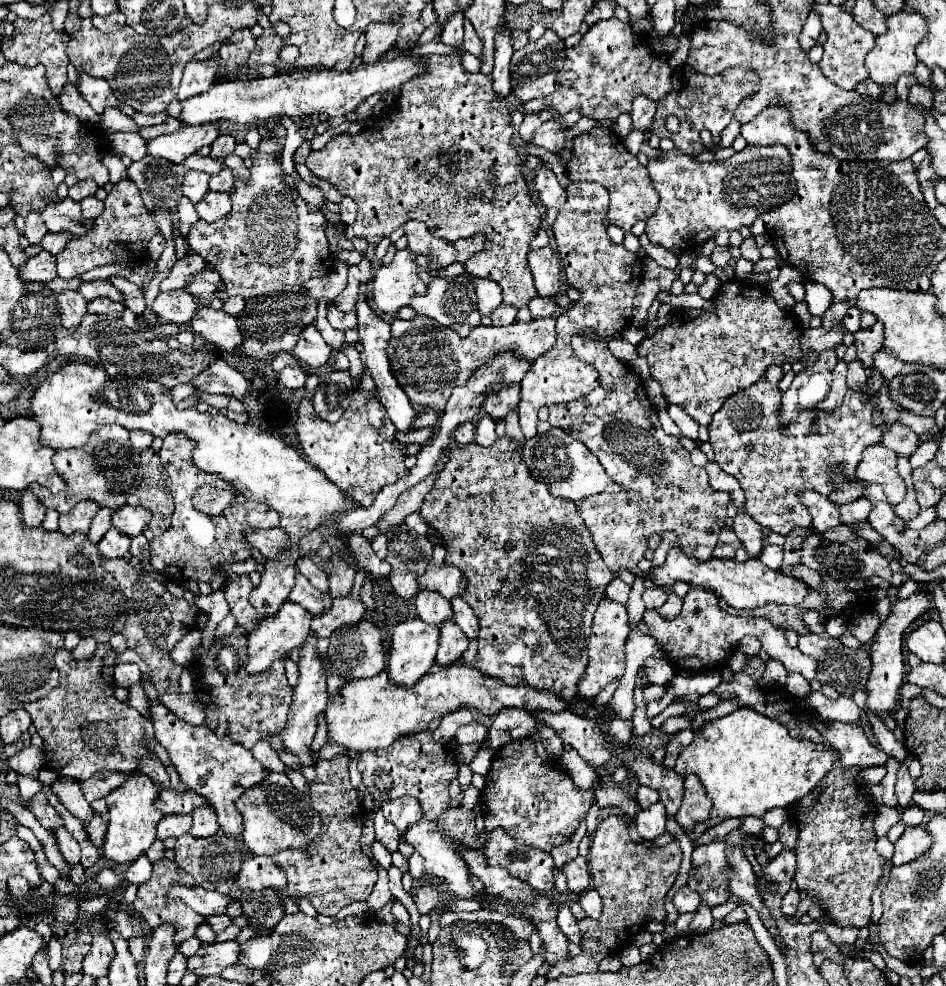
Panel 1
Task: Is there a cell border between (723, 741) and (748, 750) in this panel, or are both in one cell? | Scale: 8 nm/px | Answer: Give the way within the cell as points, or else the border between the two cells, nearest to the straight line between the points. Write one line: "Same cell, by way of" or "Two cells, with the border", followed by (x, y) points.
Same cell, by way of (734, 745)

